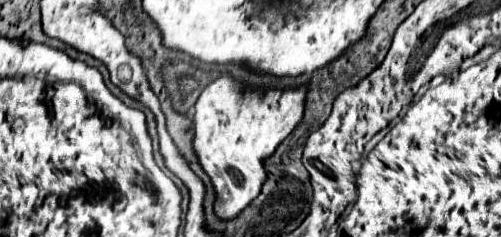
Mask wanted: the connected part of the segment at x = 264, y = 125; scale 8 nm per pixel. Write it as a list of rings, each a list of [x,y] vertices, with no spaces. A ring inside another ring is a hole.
[[[217,78],[205,90],[201,92],[197,104],[195,104],[195,138],[193,148],[197,152],[197,158],[203,166],[203,170],[211,176],[215,186],[215,214],[223,220],[235,218],[261,190],[261,184],[265,182],[265,170],[263,160],[275,152],[275,148],[291,134],[291,130],[299,124],[303,116],[303,98],[305,88],[297,90],[269,90],[267,94],[255,92],[255,90],[243,90],[239,84],[235,84],[231,78]]]

